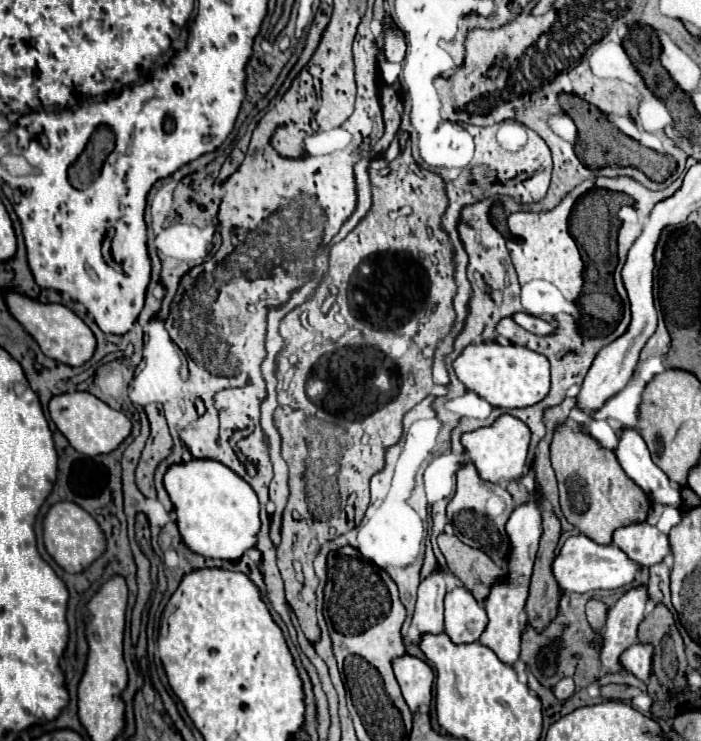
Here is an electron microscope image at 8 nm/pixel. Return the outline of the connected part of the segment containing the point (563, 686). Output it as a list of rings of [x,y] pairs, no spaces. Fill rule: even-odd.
[[[562,679],[562,681],[558,681],[556,685],[554,685],[554,695],[560,699],[560,701],[566,701],[572,693],[574,693],[574,681],[572,679]]]

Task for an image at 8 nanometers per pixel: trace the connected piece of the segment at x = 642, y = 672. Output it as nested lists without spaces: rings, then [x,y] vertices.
[[[638,643],[626,649],[626,653],[622,653],[622,665],[626,665],[628,673],[634,673],[638,679],[648,681],[652,669],[652,657],[654,647],[648,643]]]

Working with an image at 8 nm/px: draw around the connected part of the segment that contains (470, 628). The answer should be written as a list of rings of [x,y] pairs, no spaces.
[[[456,587],[446,595],[444,615],[446,615],[446,635],[456,645],[478,641],[488,625],[488,615],[484,607],[480,609],[472,593],[462,587]]]

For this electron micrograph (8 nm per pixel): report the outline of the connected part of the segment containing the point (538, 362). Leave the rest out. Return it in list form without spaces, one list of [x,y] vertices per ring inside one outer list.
[[[468,345],[464,353],[454,361],[454,371],[470,391],[486,399],[490,405],[502,409],[530,407],[540,403],[550,393],[550,365],[546,357],[530,349],[522,349],[520,345]]]

